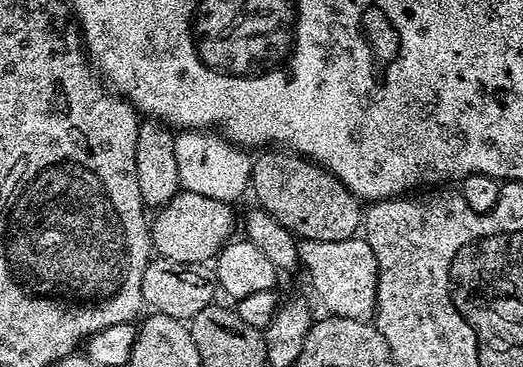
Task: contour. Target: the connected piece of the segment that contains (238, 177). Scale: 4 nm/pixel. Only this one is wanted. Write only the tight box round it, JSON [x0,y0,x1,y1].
[174,129,252,204]

